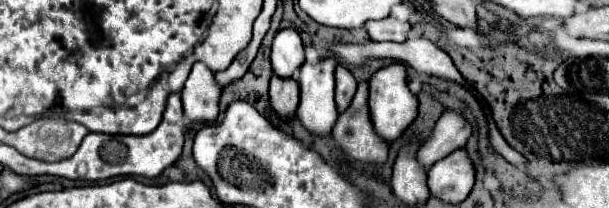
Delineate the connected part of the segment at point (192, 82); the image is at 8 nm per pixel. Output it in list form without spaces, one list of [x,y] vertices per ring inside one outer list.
[[[195,62],[185,88],[181,90],[181,102],[187,120],[213,124],[219,114],[219,96],[221,88],[217,88],[213,72],[203,62]]]

